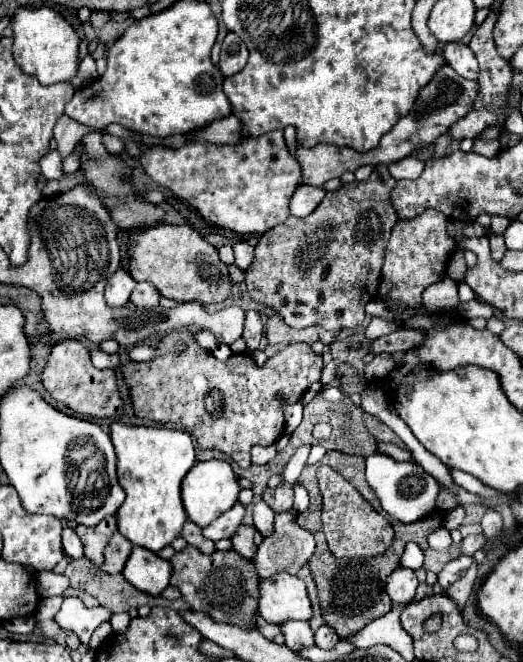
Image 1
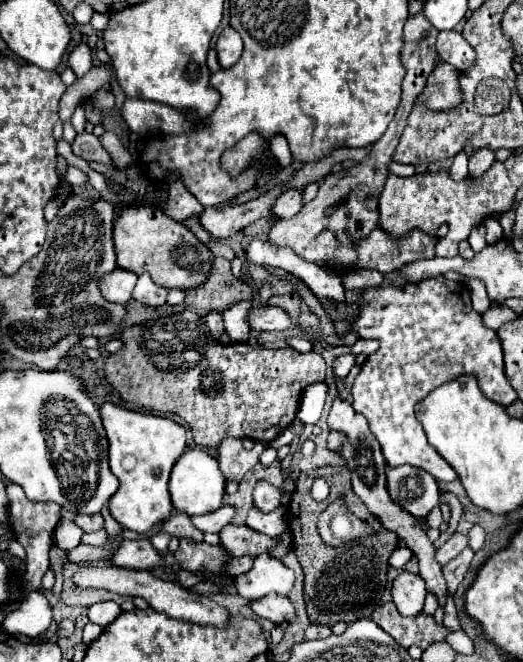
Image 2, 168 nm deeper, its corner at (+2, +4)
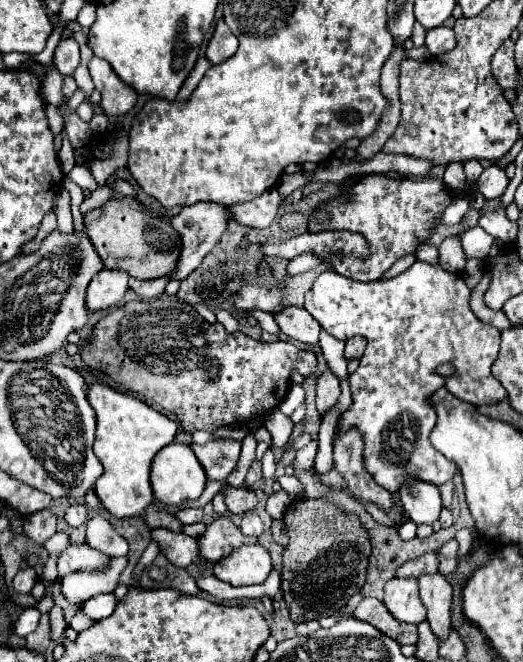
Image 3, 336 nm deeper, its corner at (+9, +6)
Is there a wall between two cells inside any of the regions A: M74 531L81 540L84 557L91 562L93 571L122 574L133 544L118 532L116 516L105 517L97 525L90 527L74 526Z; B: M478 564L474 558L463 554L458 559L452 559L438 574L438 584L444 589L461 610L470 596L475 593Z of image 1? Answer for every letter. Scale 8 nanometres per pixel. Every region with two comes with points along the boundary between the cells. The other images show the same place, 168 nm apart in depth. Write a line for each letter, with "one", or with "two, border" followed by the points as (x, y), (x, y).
A: two, border (117, 532), (104, 548), (105, 556), (101, 566), (102, 570)
B: two, border (474, 562), (460, 577), (445, 591)

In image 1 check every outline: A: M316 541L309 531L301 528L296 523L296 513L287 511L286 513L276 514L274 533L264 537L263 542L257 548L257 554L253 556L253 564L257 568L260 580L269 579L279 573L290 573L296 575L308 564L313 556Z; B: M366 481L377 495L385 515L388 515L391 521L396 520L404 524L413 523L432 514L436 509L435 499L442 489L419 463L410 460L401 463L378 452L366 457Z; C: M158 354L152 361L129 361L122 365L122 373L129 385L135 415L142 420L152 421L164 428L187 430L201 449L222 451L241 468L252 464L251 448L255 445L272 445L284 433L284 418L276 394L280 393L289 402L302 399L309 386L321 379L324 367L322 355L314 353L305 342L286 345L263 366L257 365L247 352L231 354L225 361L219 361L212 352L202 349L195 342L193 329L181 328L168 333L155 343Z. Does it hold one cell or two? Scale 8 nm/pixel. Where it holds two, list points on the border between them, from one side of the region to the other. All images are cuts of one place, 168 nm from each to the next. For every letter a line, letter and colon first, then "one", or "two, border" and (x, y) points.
A: one
B: one
C: one

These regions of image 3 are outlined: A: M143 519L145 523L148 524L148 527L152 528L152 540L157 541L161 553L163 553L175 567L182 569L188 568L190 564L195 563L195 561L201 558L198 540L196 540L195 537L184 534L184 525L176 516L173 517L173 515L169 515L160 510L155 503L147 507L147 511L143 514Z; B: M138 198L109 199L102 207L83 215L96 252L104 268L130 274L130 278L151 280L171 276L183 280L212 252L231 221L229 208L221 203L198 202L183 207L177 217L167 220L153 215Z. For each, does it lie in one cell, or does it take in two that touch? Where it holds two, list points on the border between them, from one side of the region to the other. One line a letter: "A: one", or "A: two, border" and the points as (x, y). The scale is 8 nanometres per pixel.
A: two, border (152, 529), (163, 527), (175, 532), (182, 532)
B: two, border (170, 220), (169, 223), (181, 238), (179, 259), (175, 271), (170, 275)

